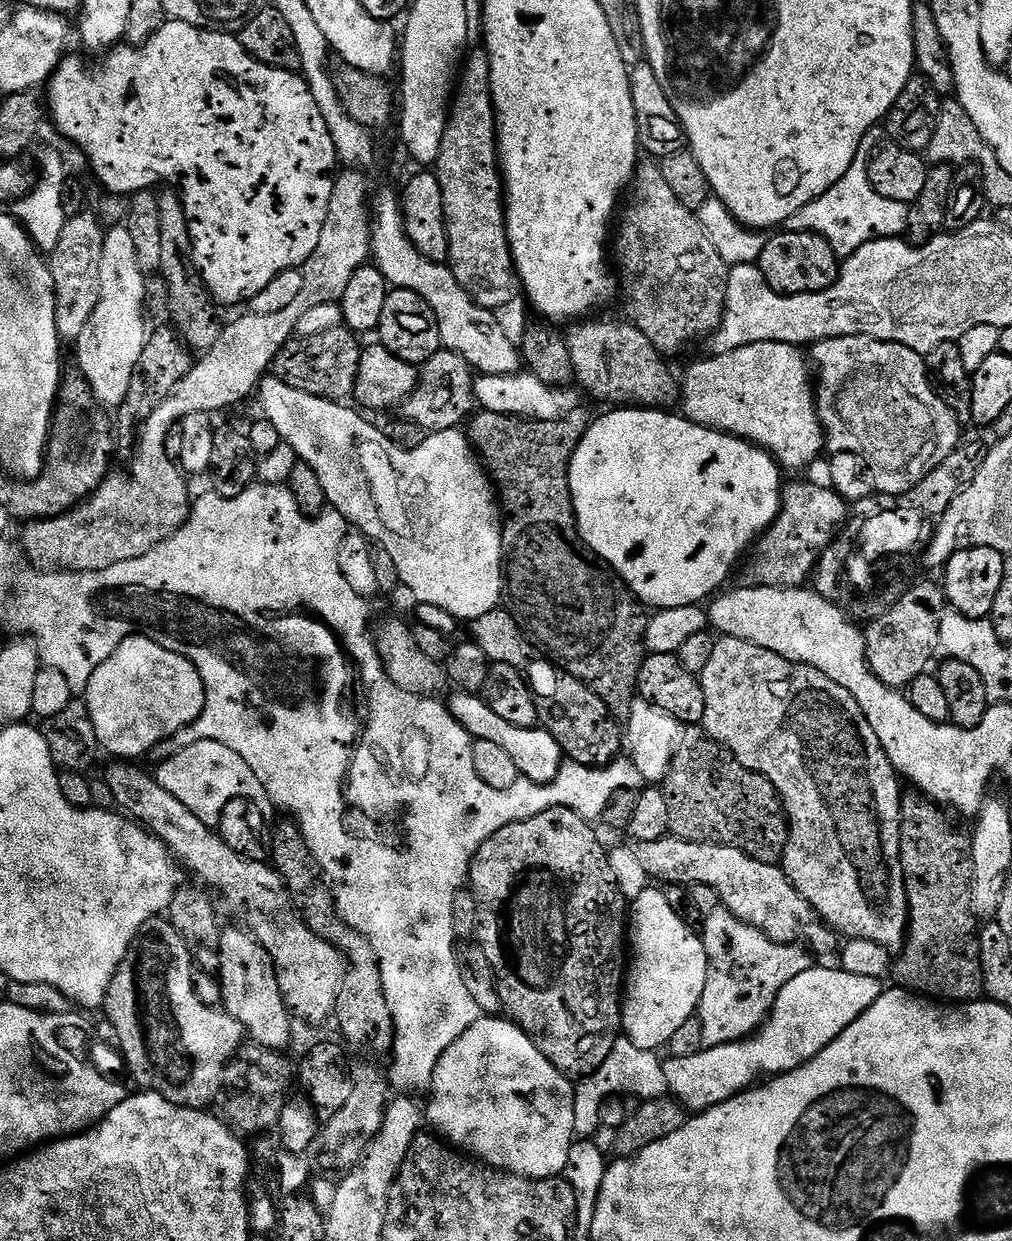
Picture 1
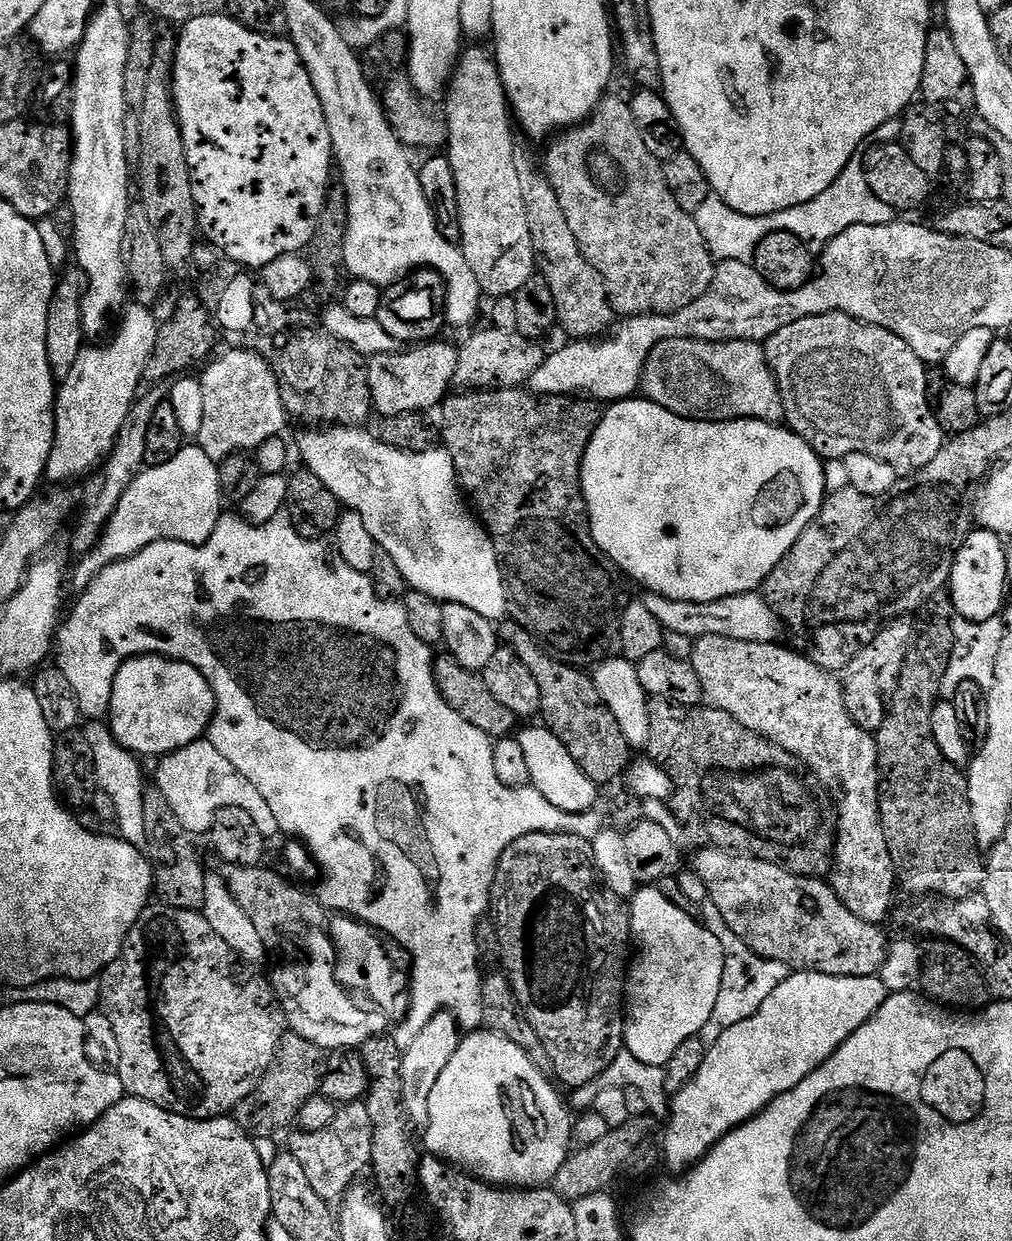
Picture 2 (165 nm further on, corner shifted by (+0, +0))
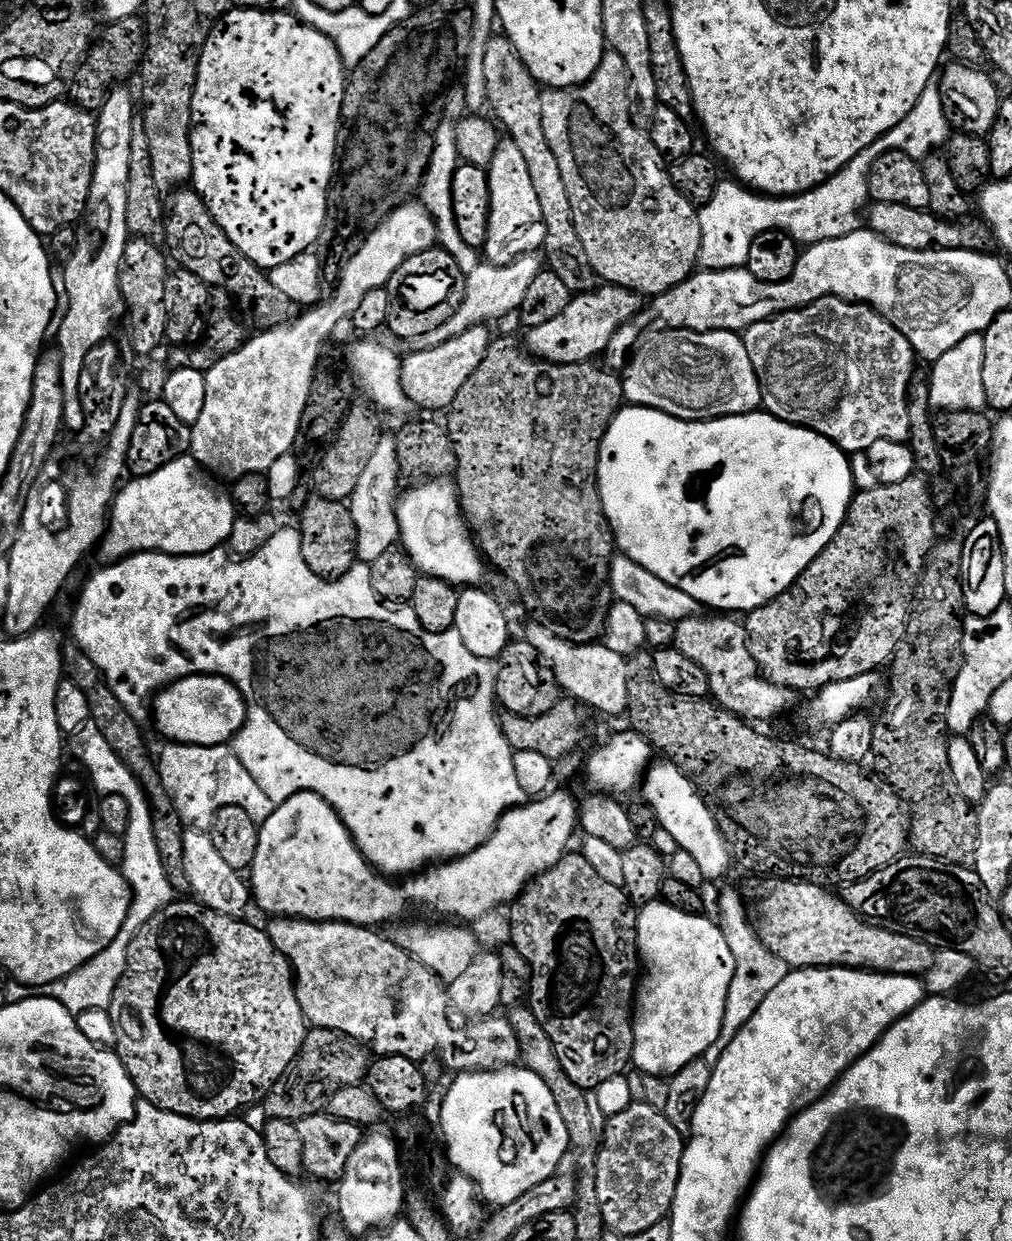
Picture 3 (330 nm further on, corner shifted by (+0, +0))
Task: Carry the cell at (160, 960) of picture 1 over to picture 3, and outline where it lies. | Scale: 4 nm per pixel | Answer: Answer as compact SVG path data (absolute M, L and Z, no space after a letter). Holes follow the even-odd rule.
M188 898L181 899L180 902L181 904L179 902L167 904L161 912L154 914L154 918L150 918L150 922L146 922L146 926L142 926L142 930L138 930L138 934L130 942L128 965L114 990L110 1009L112 1021L116 1023L114 1051L124 1063L124 1068L130 1074L137 1093L154 1106L161 1108L163 1112L185 1116L191 1120L227 1120L240 1114L243 1108L250 1107L255 1100L256 1103L263 1101L268 1091L278 1082L278 1078L286 1074L298 1050L302 1050L302 1042L308 1037L310 1025L304 1019L302 1006L298 1006L292 968L287 958L274 946L274 942L263 927L255 928L254 925L247 924L247 919L244 918L223 916L204 904L193 902Z

